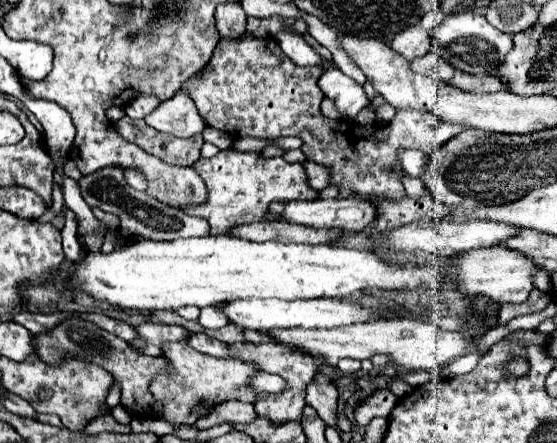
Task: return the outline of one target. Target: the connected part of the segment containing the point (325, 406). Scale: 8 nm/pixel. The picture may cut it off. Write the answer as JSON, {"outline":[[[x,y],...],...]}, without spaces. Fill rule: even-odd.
{"outline":[[[314,374],[314,380],[306,388],[306,404],[310,404],[328,426],[336,426],[336,398],[338,388],[332,380],[328,376]]]}

